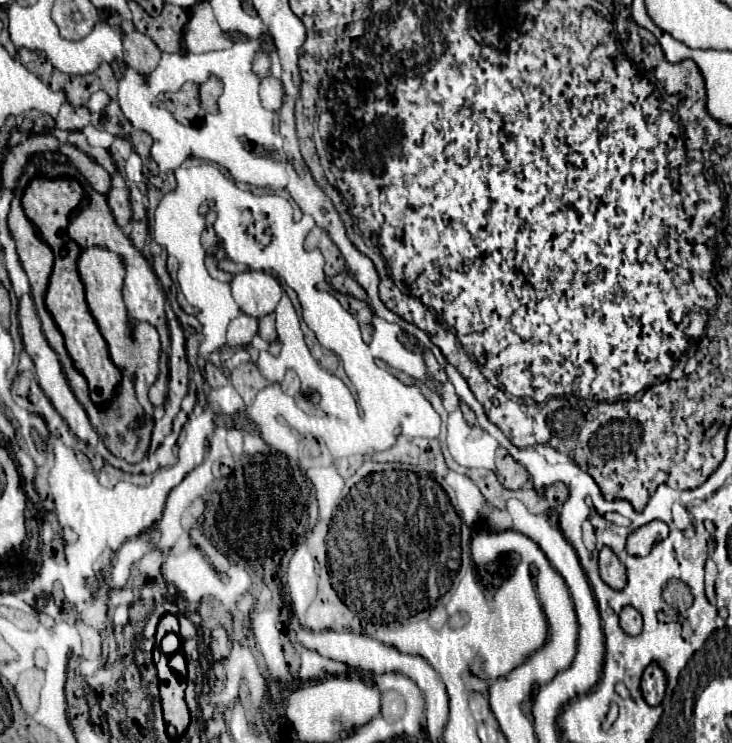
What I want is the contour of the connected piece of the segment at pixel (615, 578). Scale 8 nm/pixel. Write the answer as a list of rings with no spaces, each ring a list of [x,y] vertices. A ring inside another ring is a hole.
[[[610,547],[600,549],[600,577],[612,589],[622,589],[626,585],[626,567]]]

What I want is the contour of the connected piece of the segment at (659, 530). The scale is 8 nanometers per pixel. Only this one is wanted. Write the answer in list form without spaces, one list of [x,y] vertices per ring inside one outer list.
[[[652,521],[640,529],[636,529],[630,537],[628,537],[628,545],[626,551],[630,555],[648,555],[650,549],[654,547],[654,543],[662,541],[668,537],[668,525],[662,521]]]

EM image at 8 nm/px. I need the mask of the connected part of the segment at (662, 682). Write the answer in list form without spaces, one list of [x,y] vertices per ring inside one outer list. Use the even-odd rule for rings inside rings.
[[[650,663],[642,675],[642,695],[648,705],[658,705],[664,699],[666,691],[666,675],[660,665]]]

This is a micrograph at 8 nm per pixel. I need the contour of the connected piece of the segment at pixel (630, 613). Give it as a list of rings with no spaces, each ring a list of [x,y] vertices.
[[[624,607],[620,611],[620,627],[628,633],[628,635],[638,635],[642,631],[642,615],[634,609],[634,607]]]

